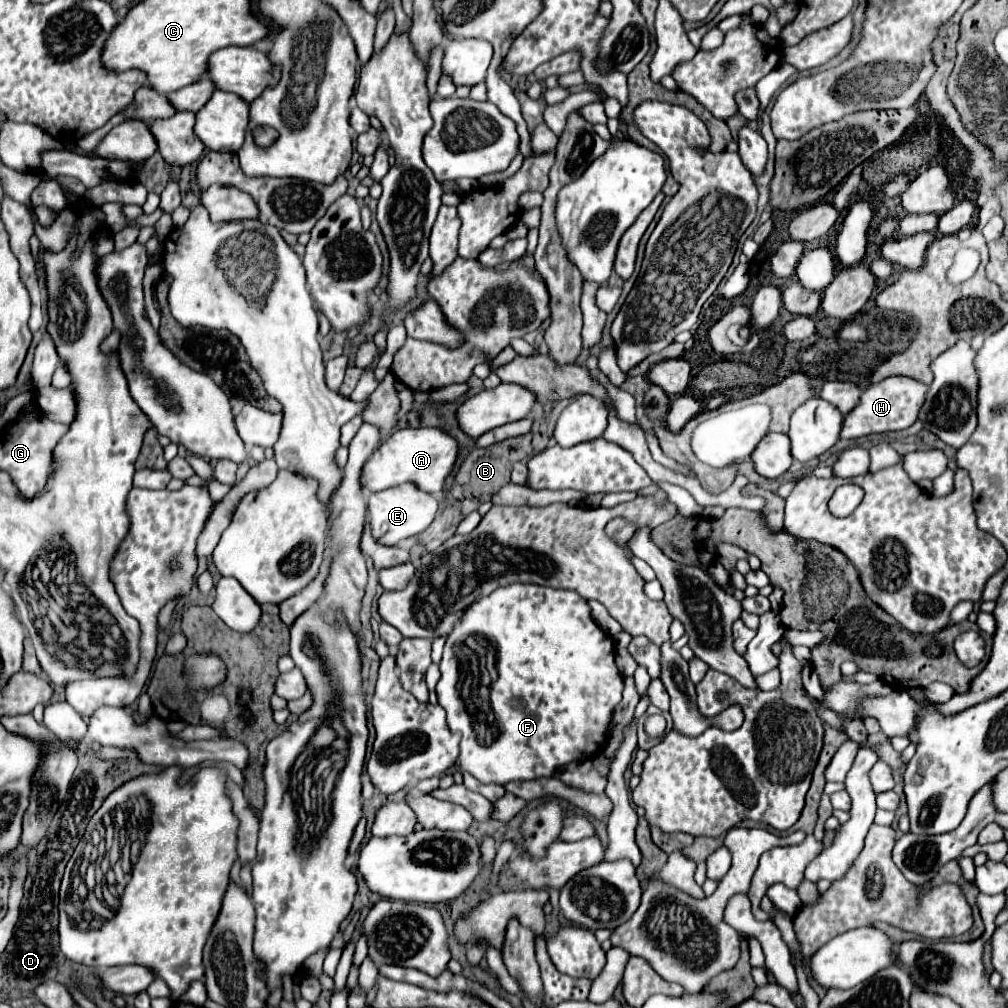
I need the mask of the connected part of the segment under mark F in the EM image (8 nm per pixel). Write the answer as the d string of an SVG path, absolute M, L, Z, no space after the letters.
M514 583L510 587L500 587L488 597L482 597L474 601L460 621L454 625L454 631L448 635L446 645L444 645L444 655L440 661L440 681L436 685L436 695L438 703L444 707L448 715L448 727L450 731L462 733L460 739L460 769L470 771L476 779L482 783L498 783L504 785L508 781L522 781L522 779L538 779L538 777L552 777L556 767L568 765L572 761L584 761L592 759L600 749L604 747L606 741L606 731L610 727L612 711L622 699L622 675L618 673L614 665L614 643L608 637L608 633L598 627L592 617L590 617L590 607L586 599L582 599L574 591L564 591L564 589L552 589L552 587L542 587L542 585L520 585Z

